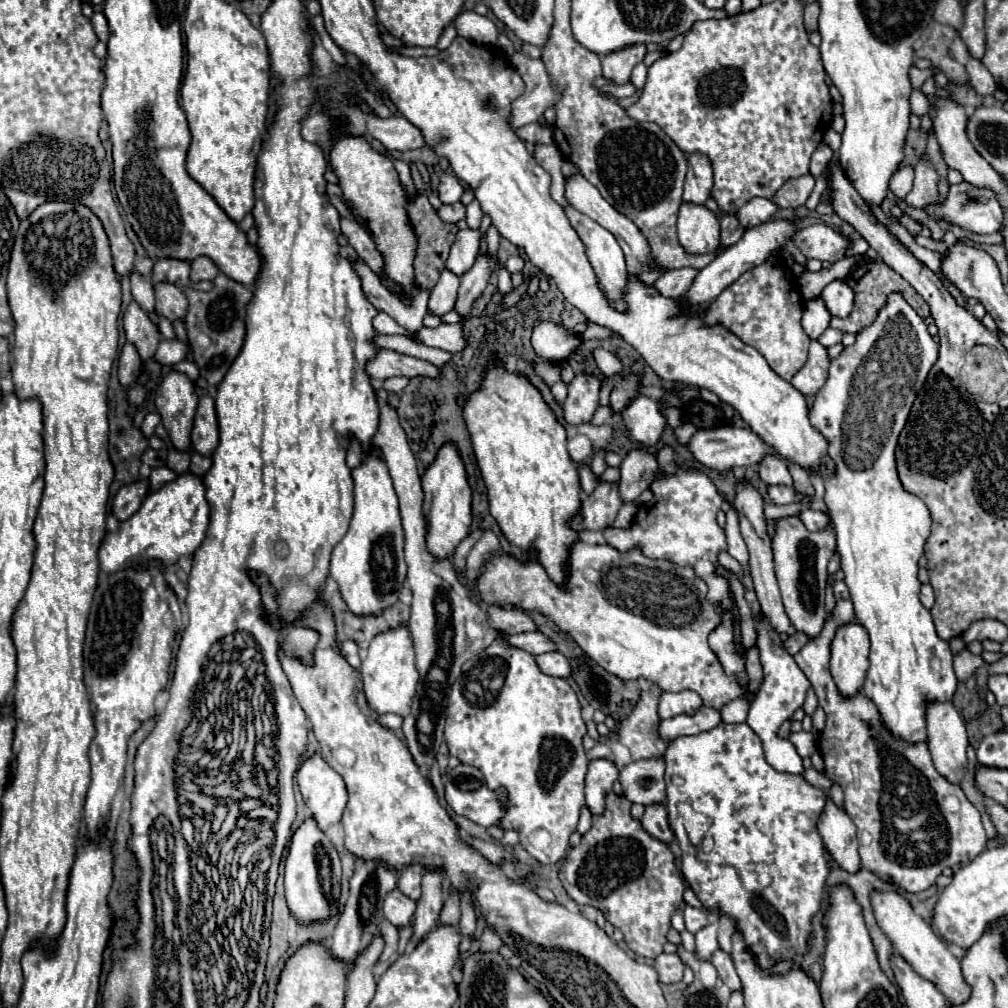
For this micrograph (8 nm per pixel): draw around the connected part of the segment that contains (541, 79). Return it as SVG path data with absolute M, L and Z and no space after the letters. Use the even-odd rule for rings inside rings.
M515 53L511 57L511 65L525 81L525 93L517 101L513 101L511 111L513 129L519 129L543 117L545 109L553 107L561 99L561 89L553 87L551 77L541 59L531 59L523 53Z

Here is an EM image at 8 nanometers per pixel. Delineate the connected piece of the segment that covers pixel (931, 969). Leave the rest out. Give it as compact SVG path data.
M875 891L871 895L871 903L873 903L873 911L875 911L875 919L877 919L879 927L891 939L897 953L915 969L915 973L921 975L923 979L935 983L935 987L945 995L945 999L951 1005L965 1003L971 995L971 987L965 983L965 979L961 975L959 961L949 953L947 945L937 937L937 933L929 925L929 921L925 917L917 915L913 911L911 903L895 891L891 891L891 893Z

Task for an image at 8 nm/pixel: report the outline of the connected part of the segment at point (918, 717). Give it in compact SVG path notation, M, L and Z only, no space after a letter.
M891 293L875 323L859 331L855 345L845 347L845 351L831 361L829 379L817 393L809 413L813 427L829 441L829 457L837 463L835 473L825 475L825 503L837 533L837 553L855 605L855 621L867 629L871 641L871 665L861 693L875 703L887 731L905 743L927 741L925 707L931 701L953 701L957 691L949 643L939 639L931 613L919 601L921 583L917 579L917 561L923 555L923 545L931 531L931 515L919 497L903 489L895 467L897 437L909 417L917 391L937 361L937 349L939 345L931 339L925 321L899 293Z

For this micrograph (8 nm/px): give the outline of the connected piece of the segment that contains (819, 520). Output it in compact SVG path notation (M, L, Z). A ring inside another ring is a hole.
M803 509L799 519L803 521L803 525L809 529L809 531L819 531L819 529L825 529L827 523L829 523L829 517L821 511L811 511L811 509Z

